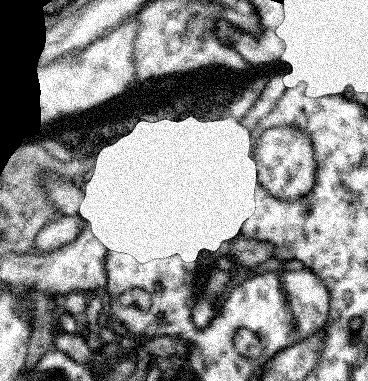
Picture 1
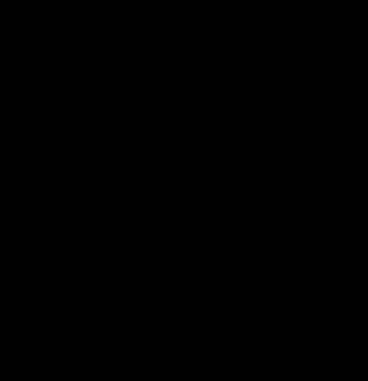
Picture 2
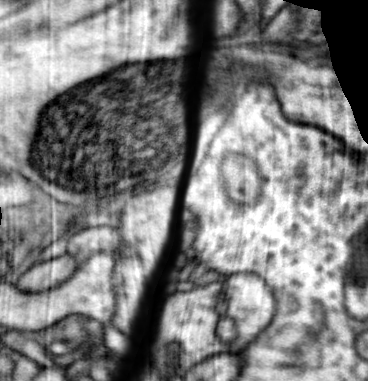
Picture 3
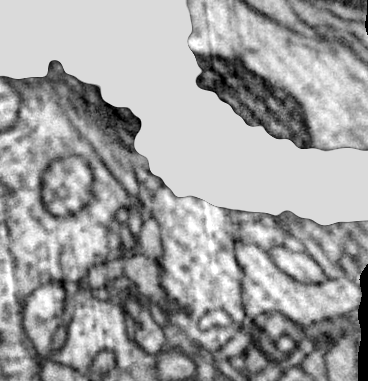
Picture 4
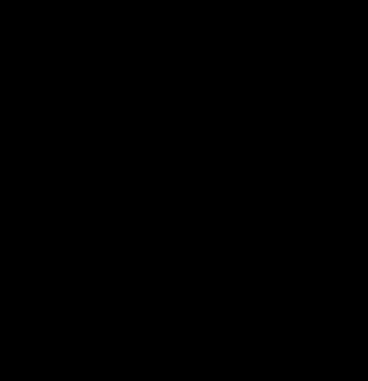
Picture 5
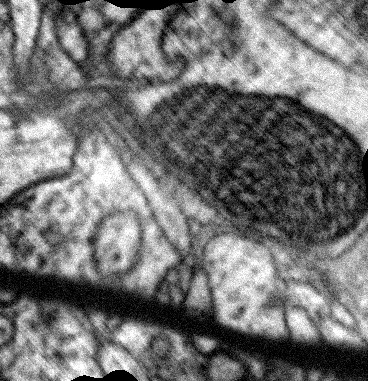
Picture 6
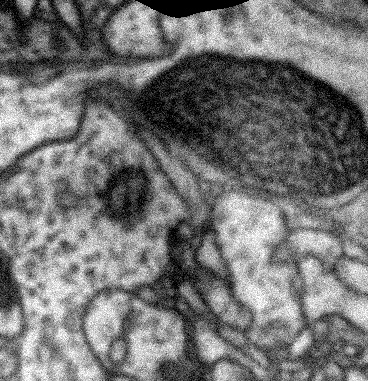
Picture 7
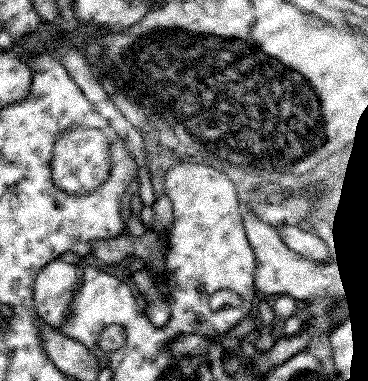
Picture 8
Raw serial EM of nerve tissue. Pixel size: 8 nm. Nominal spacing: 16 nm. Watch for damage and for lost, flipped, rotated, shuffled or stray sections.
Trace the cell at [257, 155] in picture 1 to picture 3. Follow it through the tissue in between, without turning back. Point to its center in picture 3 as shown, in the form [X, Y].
[242, 182]

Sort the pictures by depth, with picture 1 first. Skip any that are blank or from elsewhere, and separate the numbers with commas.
1, 8, 4, 6, 3, 7

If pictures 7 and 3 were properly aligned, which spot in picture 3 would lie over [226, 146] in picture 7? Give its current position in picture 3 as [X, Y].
[174, 142]

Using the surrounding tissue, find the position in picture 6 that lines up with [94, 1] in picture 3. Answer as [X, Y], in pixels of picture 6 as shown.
[315, 35]

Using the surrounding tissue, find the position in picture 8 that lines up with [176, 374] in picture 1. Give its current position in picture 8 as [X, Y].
[182, 371]

